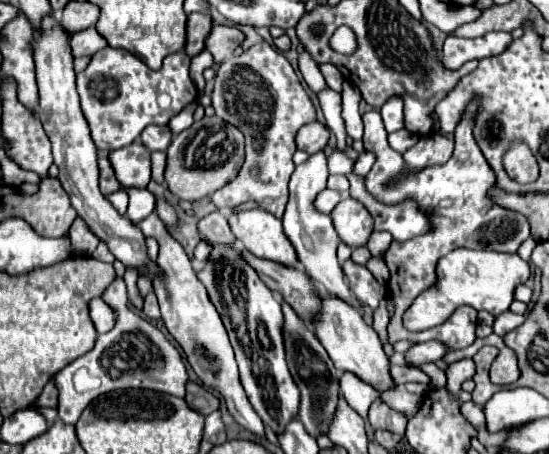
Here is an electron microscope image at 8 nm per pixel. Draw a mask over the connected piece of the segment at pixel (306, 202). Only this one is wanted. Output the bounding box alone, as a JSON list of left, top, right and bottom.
[284,152,354,302]

